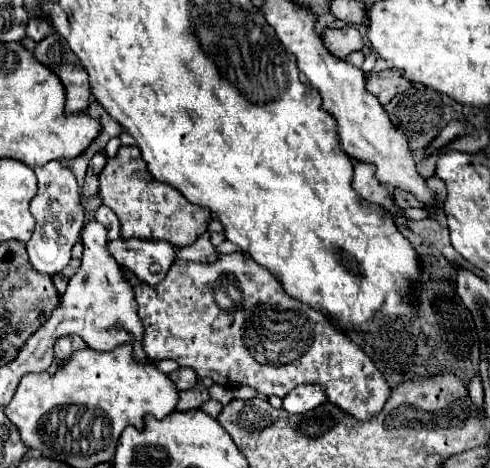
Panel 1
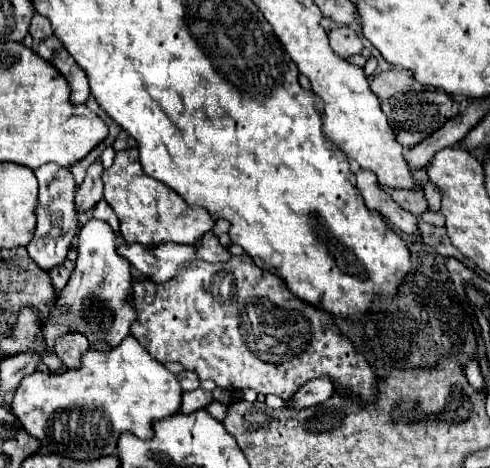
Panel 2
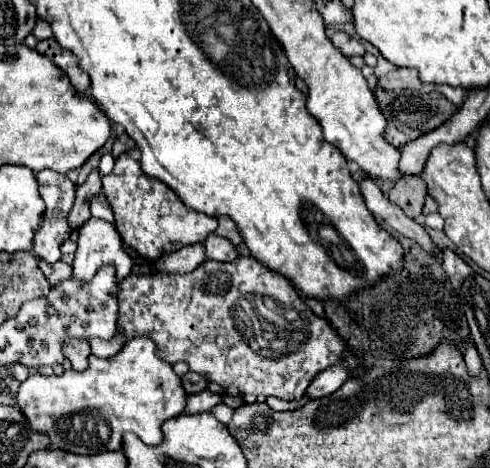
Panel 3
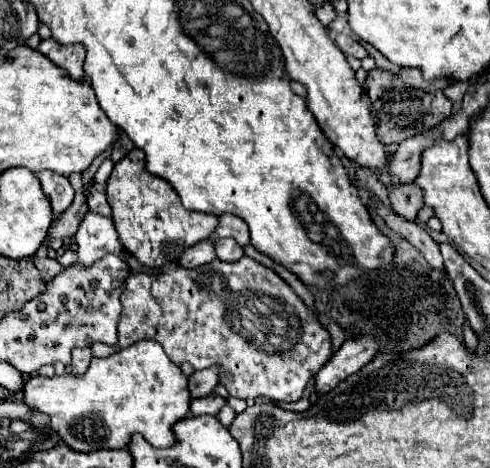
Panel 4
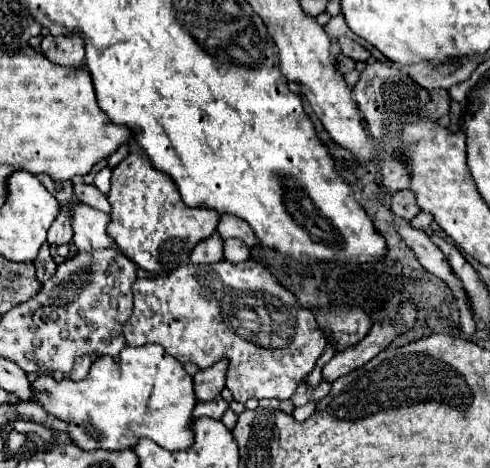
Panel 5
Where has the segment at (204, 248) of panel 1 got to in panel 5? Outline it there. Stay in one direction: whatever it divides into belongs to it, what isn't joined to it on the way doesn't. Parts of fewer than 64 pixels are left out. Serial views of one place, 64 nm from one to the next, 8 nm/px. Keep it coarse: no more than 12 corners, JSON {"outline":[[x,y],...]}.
{"outline":[[236,238],[224,242],[224,260],[244,262],[250,248]]}

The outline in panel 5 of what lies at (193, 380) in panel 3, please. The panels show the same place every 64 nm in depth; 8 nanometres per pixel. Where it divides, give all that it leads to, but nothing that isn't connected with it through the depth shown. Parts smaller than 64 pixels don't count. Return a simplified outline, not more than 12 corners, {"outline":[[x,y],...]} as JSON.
{"outline":[[228,360],[194,376],[198,400],[214,400],[226,386]]}

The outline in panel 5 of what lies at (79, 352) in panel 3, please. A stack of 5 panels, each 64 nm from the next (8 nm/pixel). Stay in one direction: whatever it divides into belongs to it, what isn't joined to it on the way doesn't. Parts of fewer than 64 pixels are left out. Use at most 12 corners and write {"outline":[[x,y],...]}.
{"outline":[[78,358],[70,370],[72,380],[88,376],[92,358]]}

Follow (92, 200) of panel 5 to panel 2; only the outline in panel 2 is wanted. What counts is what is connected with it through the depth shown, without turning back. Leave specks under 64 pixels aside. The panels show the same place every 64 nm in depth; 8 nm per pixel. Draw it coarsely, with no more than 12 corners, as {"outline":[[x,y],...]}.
{"outline":[[106,200],[94,206],[94,218],[108,222],[118,232],[118,218]]}

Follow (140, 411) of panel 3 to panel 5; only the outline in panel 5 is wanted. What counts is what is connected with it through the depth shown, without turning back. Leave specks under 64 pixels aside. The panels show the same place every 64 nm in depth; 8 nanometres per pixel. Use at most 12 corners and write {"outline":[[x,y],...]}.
{"outline":[[158,344],[32,382],[84,450],[194,444],[192,376]]}

